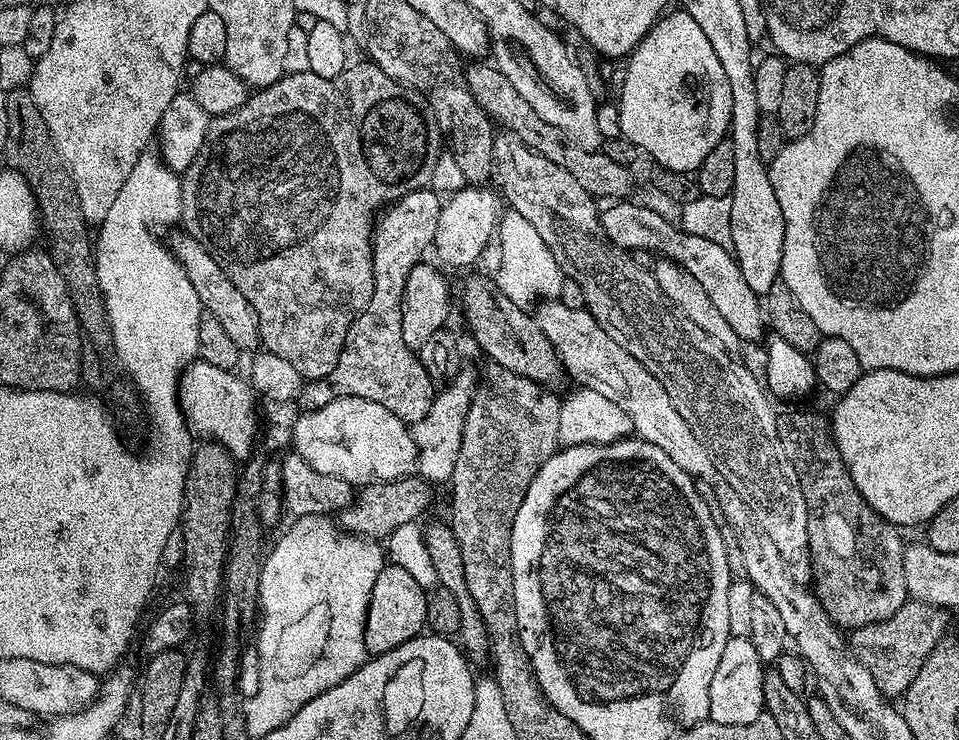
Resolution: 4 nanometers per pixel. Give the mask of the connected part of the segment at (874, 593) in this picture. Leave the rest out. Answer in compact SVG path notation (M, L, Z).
M781 411L777 415L776 425L782 450L786 450L786 458L790 458L790 466L794 466L798 474L802 498L806 498L806 526L812 555L814 591L820 599L820 605L841 630L870 626L890 618L910 598L904 565L906 540L900 537L901 529L875 512L866 498L862 498L858 486L854 486L854 478L850 478L850 470L846 470L846 462L842 462L842 454L838 454L827 415Z

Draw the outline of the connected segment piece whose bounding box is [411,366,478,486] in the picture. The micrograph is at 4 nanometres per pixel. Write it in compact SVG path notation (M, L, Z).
M468 366L461 367L460 371L441 387L445 388L441 392L439 389L433 395L430 410L426 410L426 418L422 418L418 423L411 425L412 437L416 443L416 472L433 485L439 486L443 480L445 483L452 479L454 462L458 462L458 450L462 446L462 430L466 422L466 414L470 410L472 391L476 389L477 383L478 372L475 372L472 368L468 368Z

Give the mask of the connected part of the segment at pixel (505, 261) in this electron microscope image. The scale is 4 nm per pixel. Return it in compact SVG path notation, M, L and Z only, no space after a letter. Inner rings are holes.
M511 210L505 211L498 225L498 244L500 240L500 273L495 273L494 279L506 294L511 296L532 296L536 302L543 301L542 292L554 292L559 297L562 282L566 279L561 272L558 262L554 262L554 254L550 254L550 246L542 242L538 230L522 218L522 214Z

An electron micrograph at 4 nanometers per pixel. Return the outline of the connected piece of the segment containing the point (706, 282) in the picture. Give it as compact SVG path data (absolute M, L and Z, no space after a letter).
M628 202L609 203L612 205L601 211L602 230L609 242L633 253L657 252L655 254L657 257L679 264L686 270L686 274L691 274L702 285L702 290L706 290L710 302L718 306L722 318L726 318L730 330L734 330L734 334L738 334L742 342L765 339L766 313L762 307L761 297L750 290L750 286L746 286L746 278L742 278L742 270L736 257L721 241L688 233L682 227L664 220L662 213L655 212L644 204L624 203Z

